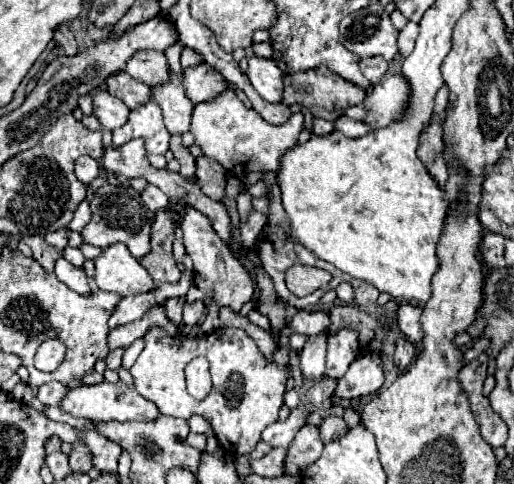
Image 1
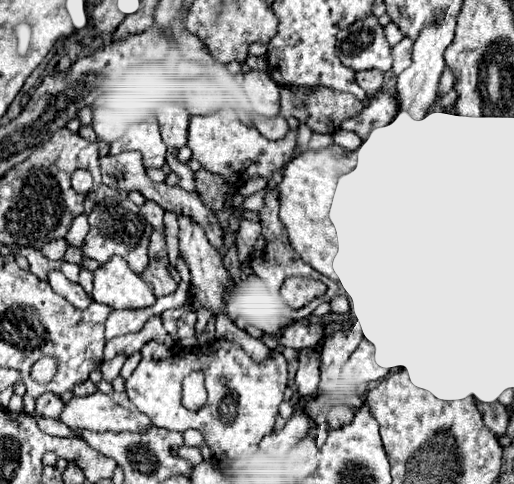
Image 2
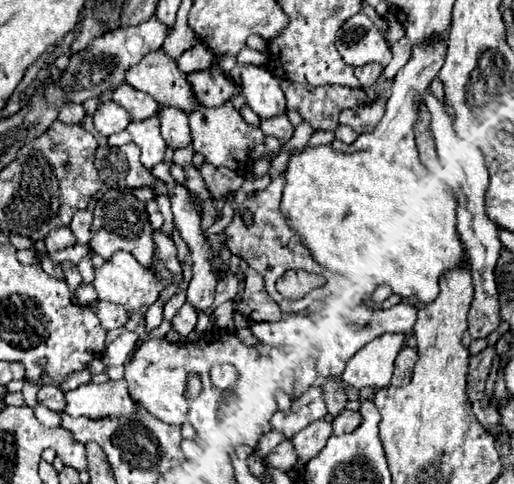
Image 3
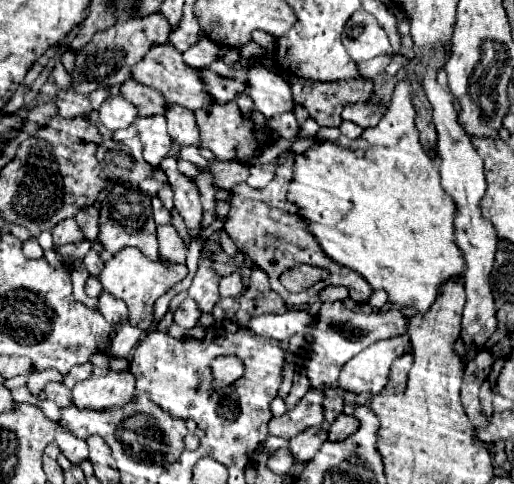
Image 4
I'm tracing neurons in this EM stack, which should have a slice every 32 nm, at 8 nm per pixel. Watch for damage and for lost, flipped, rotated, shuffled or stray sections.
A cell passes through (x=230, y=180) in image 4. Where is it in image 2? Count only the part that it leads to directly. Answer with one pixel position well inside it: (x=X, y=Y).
(x=213, y=189)

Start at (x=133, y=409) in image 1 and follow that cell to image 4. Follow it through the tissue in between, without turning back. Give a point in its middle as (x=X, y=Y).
(x=117, y=391)

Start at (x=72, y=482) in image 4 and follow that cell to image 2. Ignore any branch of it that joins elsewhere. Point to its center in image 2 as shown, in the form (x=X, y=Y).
(x=74, y=476)

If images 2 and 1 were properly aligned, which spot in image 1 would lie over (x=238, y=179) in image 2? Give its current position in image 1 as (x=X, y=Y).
(x=242, y=167)

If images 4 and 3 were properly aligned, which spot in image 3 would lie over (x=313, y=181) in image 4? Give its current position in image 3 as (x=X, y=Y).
(x=308, y=187)

